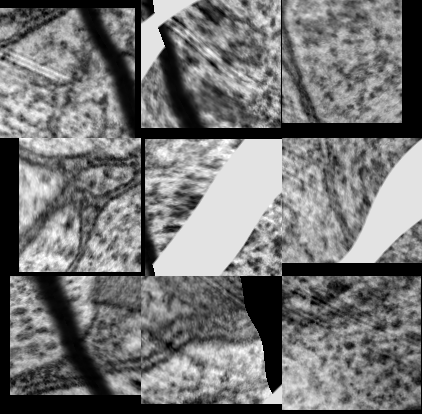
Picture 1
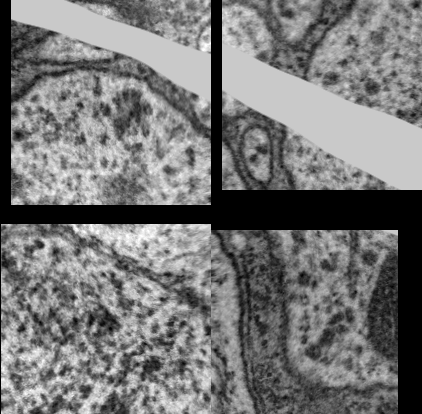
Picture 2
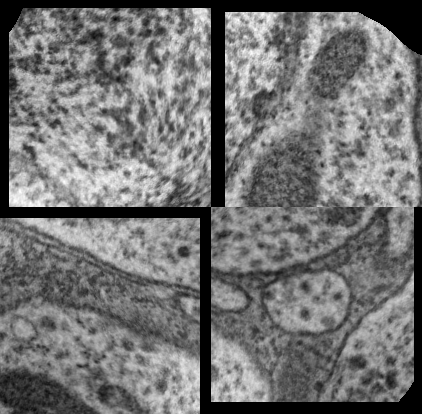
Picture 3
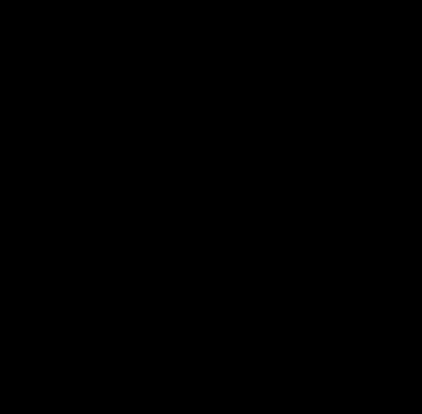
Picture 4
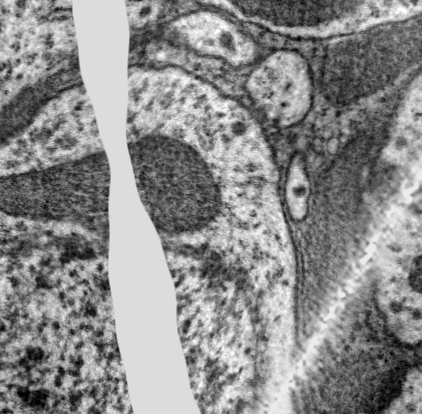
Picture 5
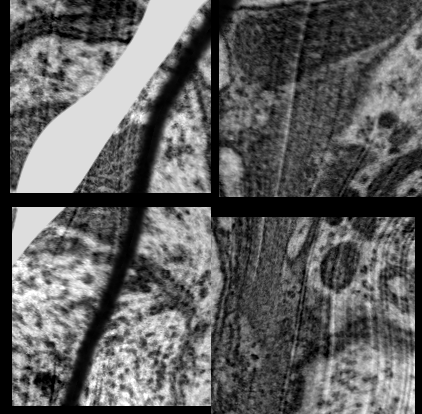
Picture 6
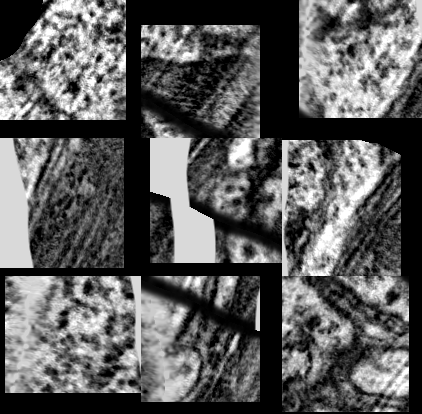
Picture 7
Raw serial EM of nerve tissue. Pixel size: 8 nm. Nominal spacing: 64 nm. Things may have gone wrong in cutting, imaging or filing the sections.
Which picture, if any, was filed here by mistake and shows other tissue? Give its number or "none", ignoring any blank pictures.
none

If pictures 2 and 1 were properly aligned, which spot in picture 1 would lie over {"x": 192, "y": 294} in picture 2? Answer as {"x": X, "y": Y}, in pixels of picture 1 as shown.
{"x": 77, "y": 78}

